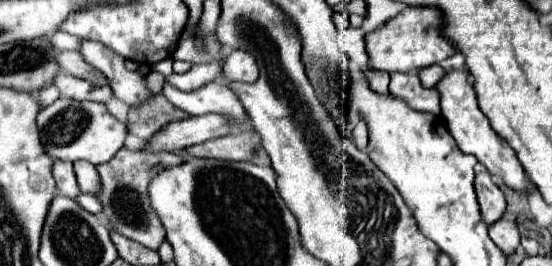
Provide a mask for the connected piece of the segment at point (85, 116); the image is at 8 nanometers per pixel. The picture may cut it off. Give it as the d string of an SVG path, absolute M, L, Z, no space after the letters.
M59 98L51 106L43 108L37 116L41 144L51 158L61 160L87 160L91 164L109 162L117 150L123 148L127 136L127 124L119 122L99 102L77 102L71 98Z

